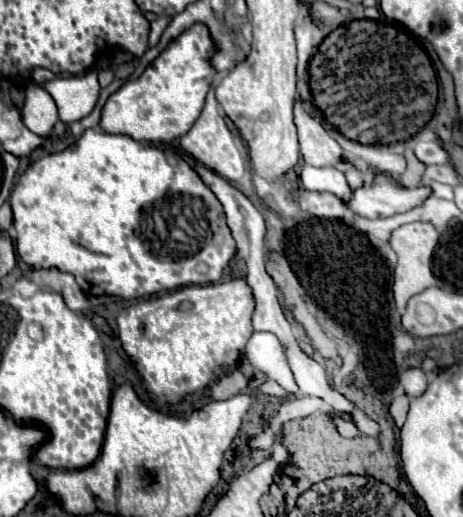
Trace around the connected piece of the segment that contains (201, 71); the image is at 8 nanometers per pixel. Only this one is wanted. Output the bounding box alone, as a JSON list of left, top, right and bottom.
[100,21,218,143]

